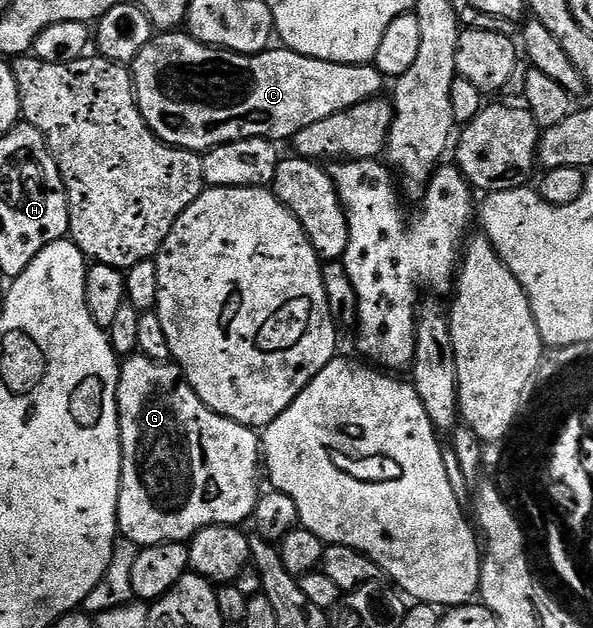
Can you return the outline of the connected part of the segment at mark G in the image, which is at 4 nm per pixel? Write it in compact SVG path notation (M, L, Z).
M141 354L127 356L121 361L118 374L118 421L120 422L120 438L122 439L122 477L120 478L120 494L118 495L118 531L127 536L132 543L142 548L151 548L153 544L169 544L171 542L189 542L202 528L213 524L242 526L253 517L254 508L258 505L260 487L258 488L258 468L260 472L260 436L257 431L240 422L232 422L220 414L216 414L198 397L196 390L186 381L182 369L173 362L153 360Z

